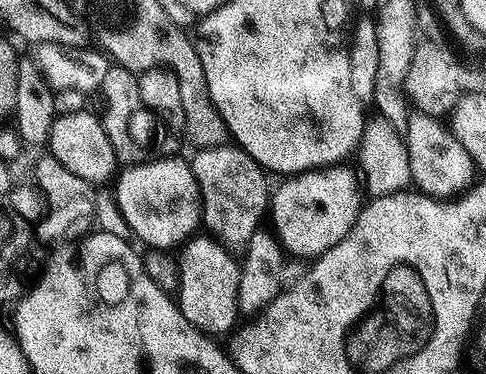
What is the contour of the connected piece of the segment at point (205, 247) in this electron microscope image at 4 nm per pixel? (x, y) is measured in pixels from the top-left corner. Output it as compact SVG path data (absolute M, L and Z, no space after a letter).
M197 234L186 240L179 252L179 286L175 293L183 318L210 338L232 333L239 320L237 299L240 277L238 257L224 244L208 234Z

